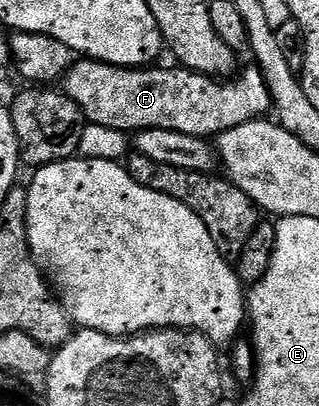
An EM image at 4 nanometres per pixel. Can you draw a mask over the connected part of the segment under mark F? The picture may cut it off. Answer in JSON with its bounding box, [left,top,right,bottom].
[61,57,272,139]

